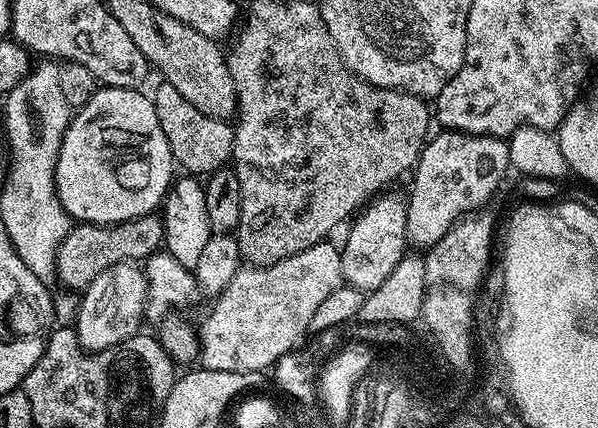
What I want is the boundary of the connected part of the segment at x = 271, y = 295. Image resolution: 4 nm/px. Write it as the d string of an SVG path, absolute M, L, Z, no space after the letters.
M331 240L318 242L313 244L313 248L305 248L305 252L297 252L272 266L247 264L240 268L227 286L219 291L211 311L197 326L197 358L202 369L259 374L263 370L270 371L276 360L296 349L308 337L309 320L313 320L313 312L317 312L319 305L332 294L333 288L344 285L340 247L333 243Z

